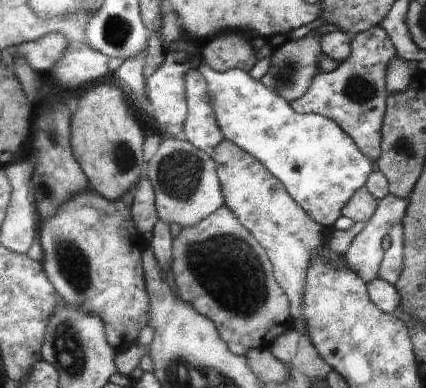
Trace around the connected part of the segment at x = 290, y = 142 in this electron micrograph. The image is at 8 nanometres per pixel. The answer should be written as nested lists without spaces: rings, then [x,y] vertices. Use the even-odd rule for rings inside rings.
[[[204,63],[198,70],[207,80],[223,138],[231,140],[243,151],[255,156],[270,171],[270,174],[285,186],[296,204],[305,210],[314,222],[321,224],[324,229],[334,227],[342,217],[345,206],[358,191],[366,186],[373,174],[373,162],[357,146],[353,138],[346,134],[333,119],[314,113],[298,114],[286,99],[276,94],[274,90],[271,91],[261,80],[254,79],[246,71],[230,69],[219,73]]]

